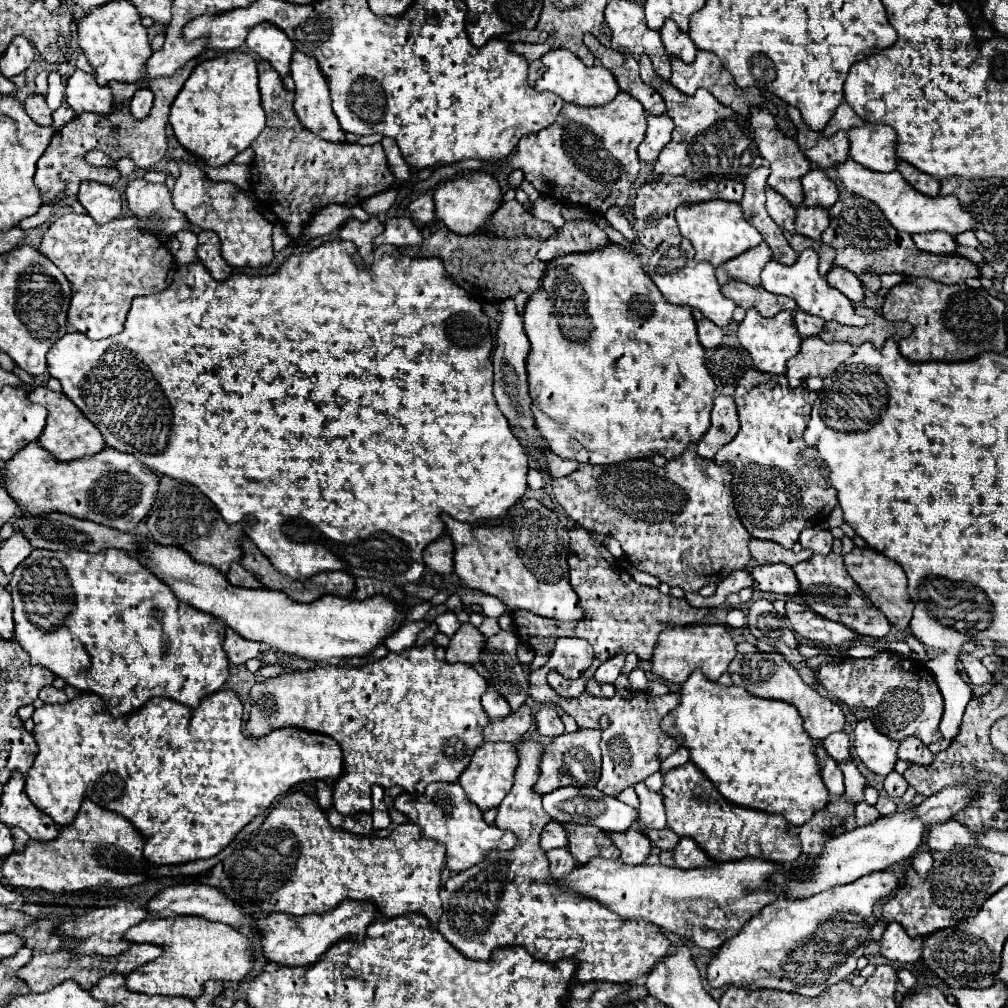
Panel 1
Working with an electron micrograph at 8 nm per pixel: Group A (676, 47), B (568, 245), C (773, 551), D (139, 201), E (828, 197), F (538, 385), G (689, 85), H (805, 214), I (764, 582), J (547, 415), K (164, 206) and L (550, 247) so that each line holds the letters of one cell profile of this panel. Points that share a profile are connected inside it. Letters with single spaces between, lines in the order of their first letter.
A
B L
C
D K
E
F J
G
H
I

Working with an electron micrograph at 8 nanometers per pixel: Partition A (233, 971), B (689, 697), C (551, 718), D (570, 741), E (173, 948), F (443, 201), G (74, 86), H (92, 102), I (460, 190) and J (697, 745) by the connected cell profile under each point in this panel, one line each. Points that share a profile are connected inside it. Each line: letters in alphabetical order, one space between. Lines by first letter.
A E
B J
C
D
F I
G H

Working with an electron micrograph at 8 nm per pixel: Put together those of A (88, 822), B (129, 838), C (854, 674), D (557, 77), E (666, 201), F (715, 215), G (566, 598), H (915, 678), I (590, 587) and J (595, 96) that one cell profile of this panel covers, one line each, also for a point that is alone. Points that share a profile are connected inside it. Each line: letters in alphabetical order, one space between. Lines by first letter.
A B
C H
D J
E
F
G
I

